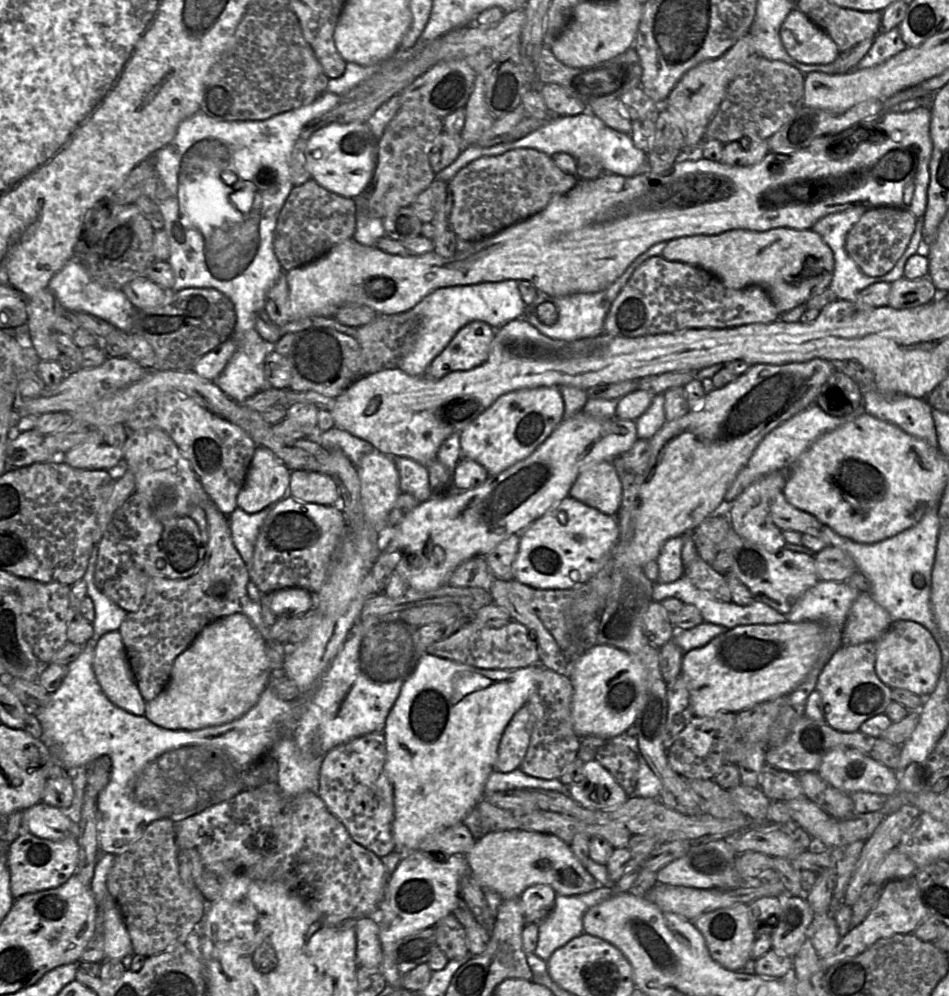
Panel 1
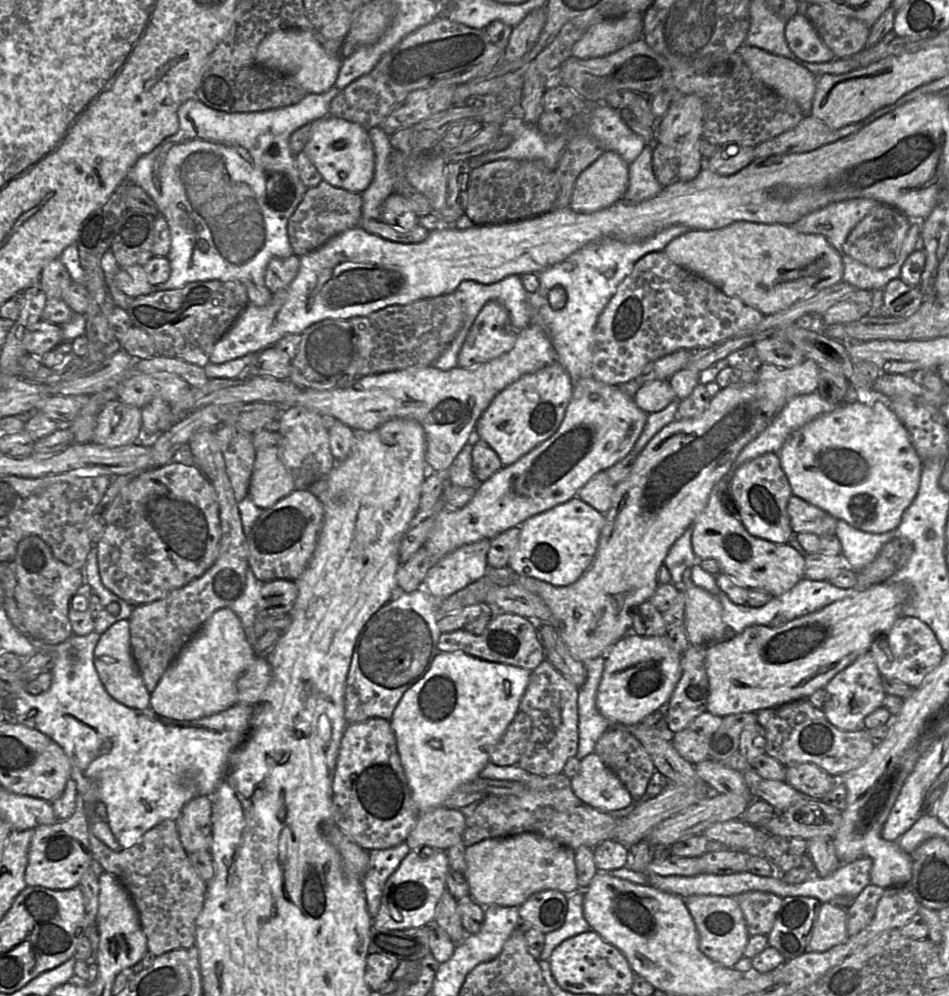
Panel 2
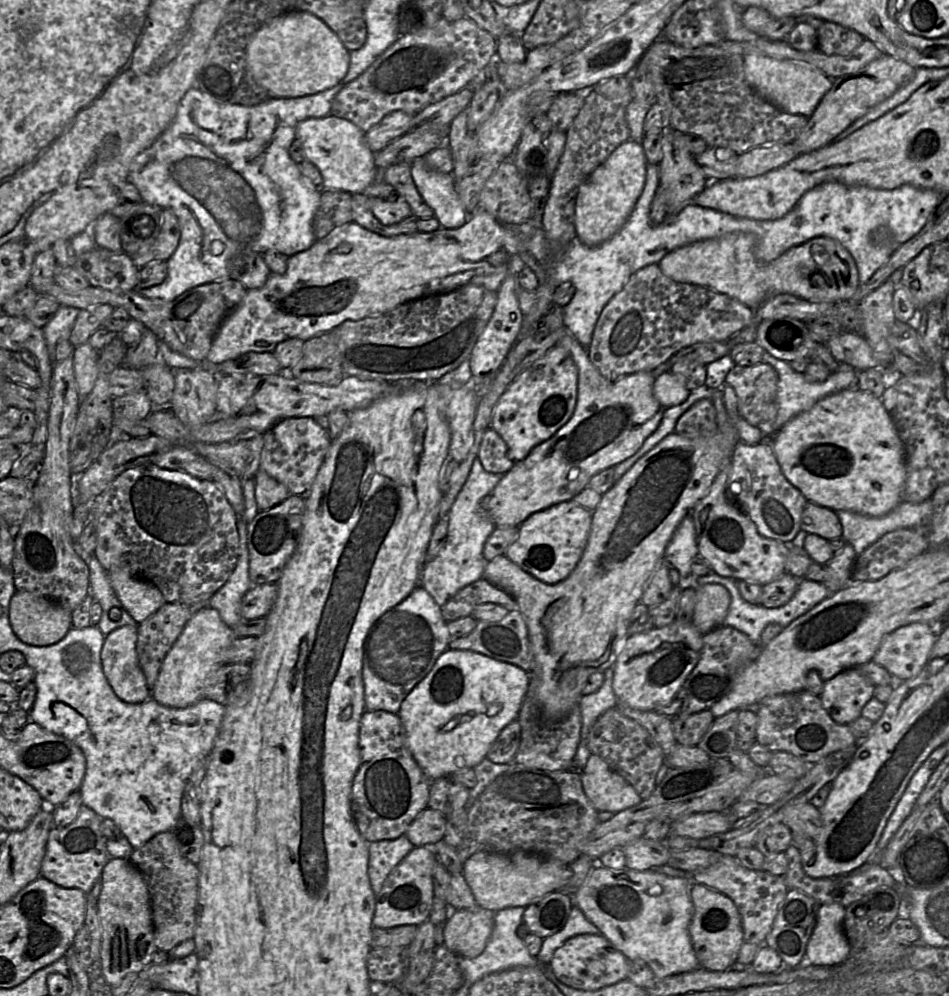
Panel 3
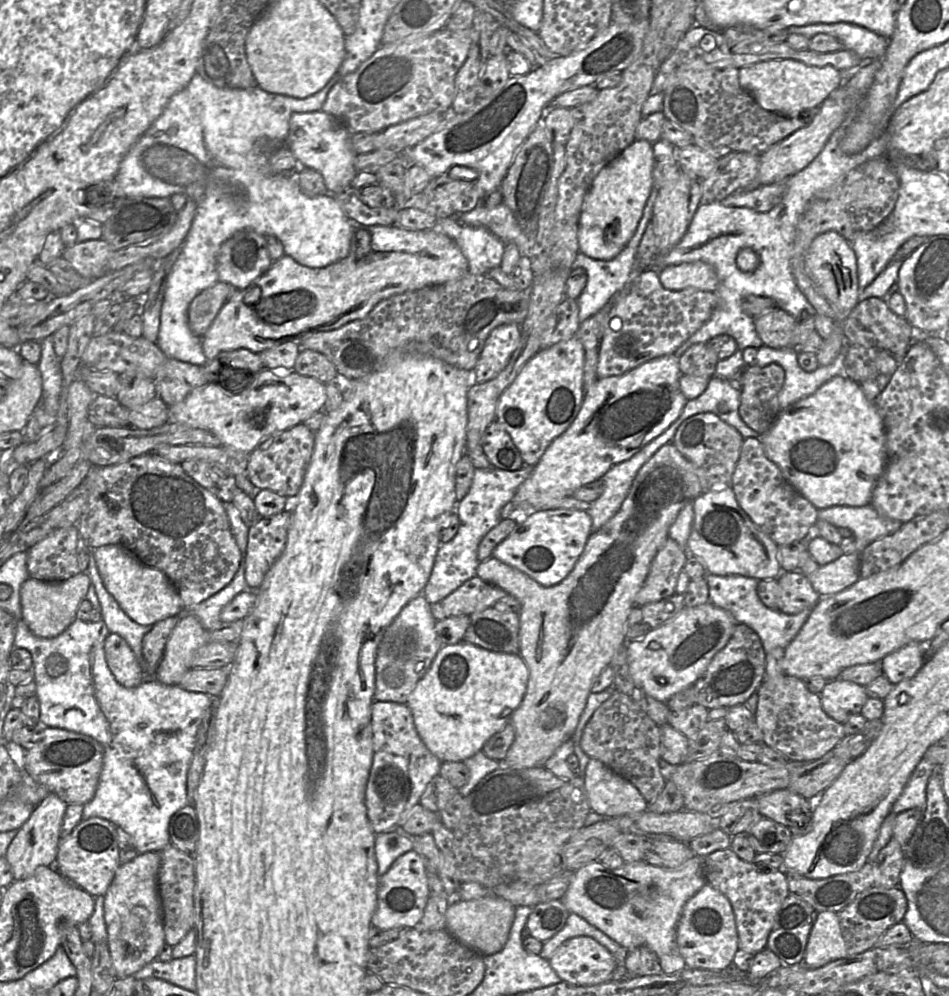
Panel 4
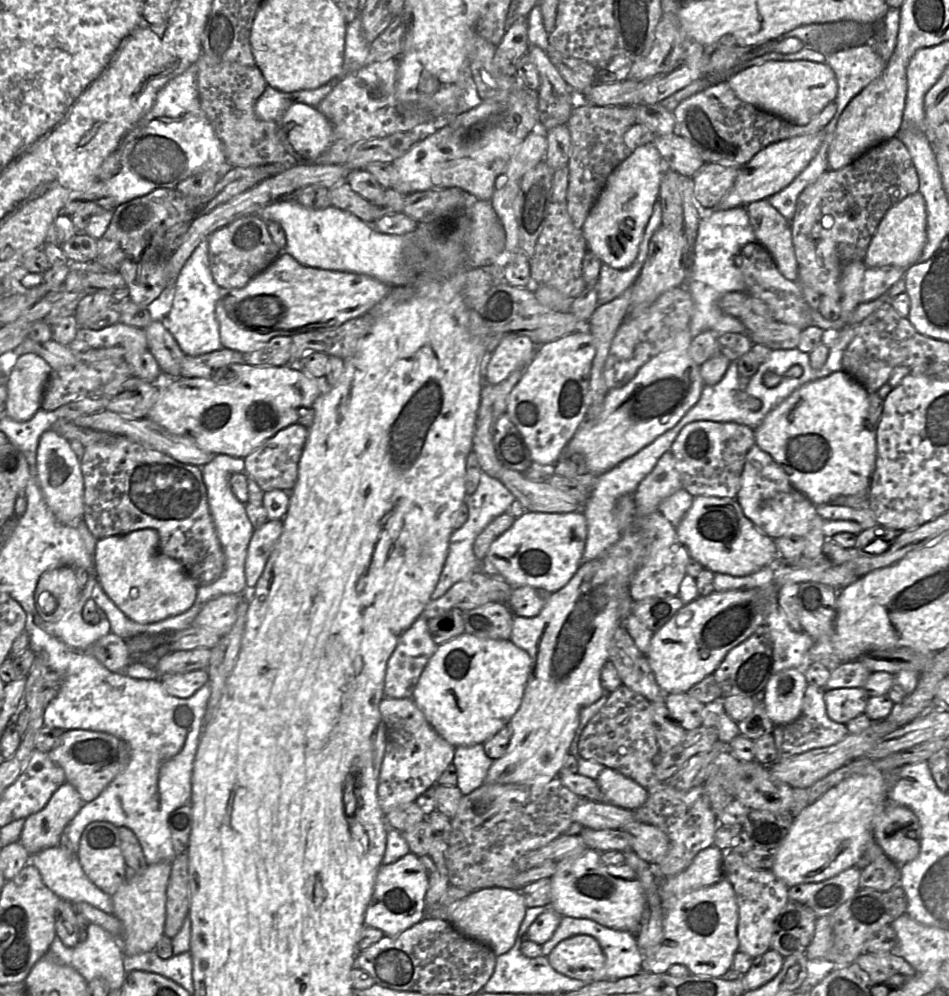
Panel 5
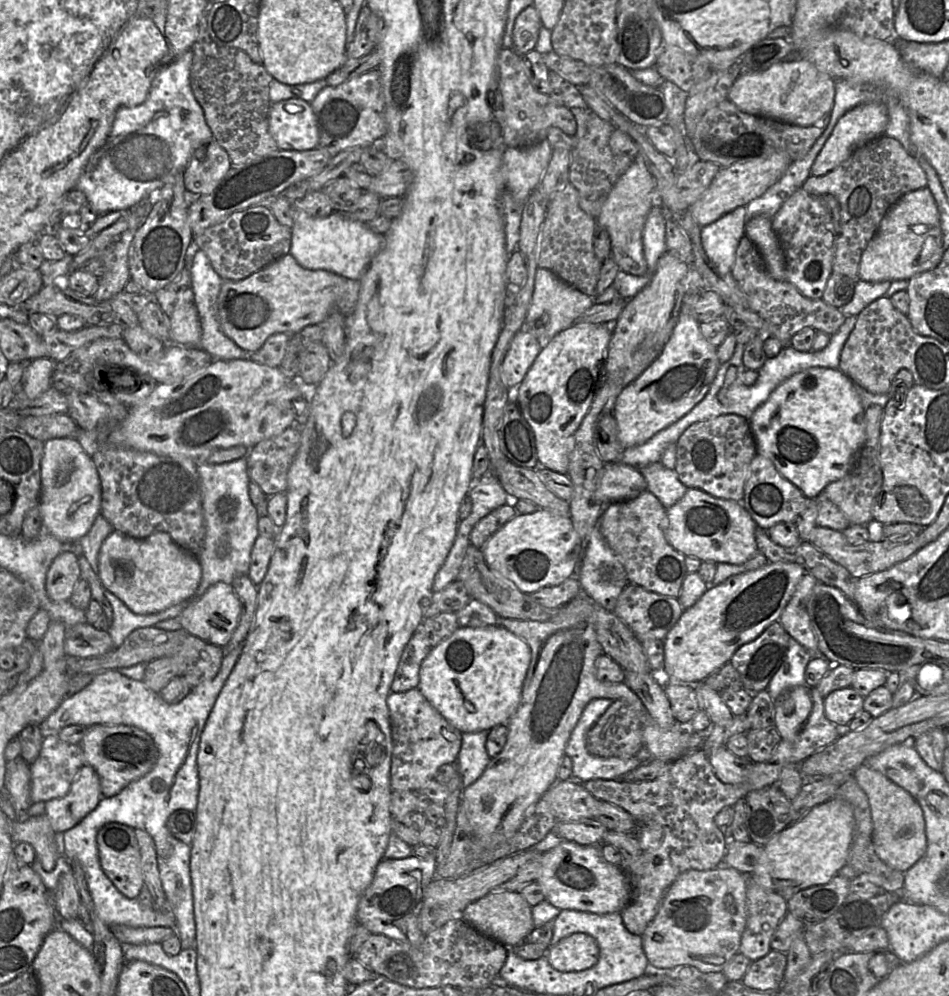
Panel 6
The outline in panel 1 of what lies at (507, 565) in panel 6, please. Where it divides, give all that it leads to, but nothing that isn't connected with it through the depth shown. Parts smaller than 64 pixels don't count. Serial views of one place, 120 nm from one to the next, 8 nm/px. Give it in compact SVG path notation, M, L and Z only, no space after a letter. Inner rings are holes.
M568 495L520 535L518 554L512 564L513 579L538 589L570 589L588 582L606 564L620 536L617 515L607 515Z

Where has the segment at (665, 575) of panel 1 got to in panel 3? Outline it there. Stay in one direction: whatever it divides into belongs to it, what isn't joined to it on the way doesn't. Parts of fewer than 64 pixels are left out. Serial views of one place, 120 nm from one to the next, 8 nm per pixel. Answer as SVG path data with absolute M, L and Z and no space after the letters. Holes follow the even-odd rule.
M688 514L680 522L665 550L665 559L679 571L679 586L683 592L695 584L691 564L697 555L695 525L692 515Z

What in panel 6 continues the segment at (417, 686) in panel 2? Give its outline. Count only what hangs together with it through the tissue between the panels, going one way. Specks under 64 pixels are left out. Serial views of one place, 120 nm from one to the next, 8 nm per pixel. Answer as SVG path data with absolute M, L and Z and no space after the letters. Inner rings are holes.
M461 626L431 648L421 664L417 688L461 733L490 731L507 724L516 711L530 660L528 644L504 627Z

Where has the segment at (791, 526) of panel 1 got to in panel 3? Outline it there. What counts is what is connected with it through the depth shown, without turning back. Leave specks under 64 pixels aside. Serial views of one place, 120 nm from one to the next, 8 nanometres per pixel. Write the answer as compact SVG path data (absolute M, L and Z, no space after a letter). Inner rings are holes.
M807 502L802 518L801 530L816 534L828 541L842 536L842 525L834 510Z

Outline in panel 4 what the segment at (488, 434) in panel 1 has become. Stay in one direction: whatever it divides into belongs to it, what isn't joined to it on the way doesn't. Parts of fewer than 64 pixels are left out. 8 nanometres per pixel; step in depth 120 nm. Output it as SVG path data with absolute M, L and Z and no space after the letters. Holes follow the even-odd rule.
M576 336L543 348L526 362L514 381L500 395L495 420L510 435L521 454L524 466L534 467L550 443L567 430L579 413L585 394L584 359L584 347Z

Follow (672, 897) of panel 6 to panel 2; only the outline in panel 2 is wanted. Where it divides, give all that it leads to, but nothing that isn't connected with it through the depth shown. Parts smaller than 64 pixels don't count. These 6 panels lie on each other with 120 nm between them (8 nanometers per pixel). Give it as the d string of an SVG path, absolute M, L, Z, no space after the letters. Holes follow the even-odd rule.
M694 895L685 899L698 933L699 949L714 963L725 968L733 968L744 957L749 940L746 922L734 897Z

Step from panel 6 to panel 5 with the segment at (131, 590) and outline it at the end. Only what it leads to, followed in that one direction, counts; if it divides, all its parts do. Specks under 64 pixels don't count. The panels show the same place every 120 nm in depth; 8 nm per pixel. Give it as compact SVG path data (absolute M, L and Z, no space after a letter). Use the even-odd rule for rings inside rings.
M147 528L98 540L95 574L106 595L131 620L149 624L181 614L194 604L198 585L175 559L159 550L159 534Z

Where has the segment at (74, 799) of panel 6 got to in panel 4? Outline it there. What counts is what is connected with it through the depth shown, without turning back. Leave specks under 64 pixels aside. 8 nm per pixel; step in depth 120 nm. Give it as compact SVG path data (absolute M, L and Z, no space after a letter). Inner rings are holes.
M49 793L34 809L28 820L18 829L5 853L15 881L30 877L39 866L55 862L60 842L60 828L68 804L56 794Z

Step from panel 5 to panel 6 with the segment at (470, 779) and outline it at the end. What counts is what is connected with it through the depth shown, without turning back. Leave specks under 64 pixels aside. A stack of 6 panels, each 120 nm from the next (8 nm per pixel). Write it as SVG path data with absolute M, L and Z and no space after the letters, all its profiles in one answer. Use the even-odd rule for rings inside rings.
M488 732L462 733L461 749L455 766L461 777L462 786L465 788L482 775L492 759L485 747Z

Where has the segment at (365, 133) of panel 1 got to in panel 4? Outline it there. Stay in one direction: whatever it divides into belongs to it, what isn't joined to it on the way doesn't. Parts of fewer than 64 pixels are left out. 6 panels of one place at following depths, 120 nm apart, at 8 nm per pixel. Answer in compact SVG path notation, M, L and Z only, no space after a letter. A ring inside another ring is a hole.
M319 111L293 113L289 120L285 145L298 160L300 167L314 169L324 179L327 194L338 194L351 185L356 175L355 154L351 145L351 132L331 115Z

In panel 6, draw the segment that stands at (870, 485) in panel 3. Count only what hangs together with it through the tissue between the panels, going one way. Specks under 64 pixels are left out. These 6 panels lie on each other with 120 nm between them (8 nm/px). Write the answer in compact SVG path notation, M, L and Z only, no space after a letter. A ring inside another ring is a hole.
M811 367L780 383L748 421L757 453L769 458L778 472L806 498L816 499L829 483L843 478L853 467L866 440L865 410L856 384L840 369Z

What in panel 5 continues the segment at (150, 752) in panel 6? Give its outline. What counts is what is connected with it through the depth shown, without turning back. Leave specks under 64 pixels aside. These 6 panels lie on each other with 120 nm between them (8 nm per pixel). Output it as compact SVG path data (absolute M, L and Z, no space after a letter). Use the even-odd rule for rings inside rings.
M73 729L64 731L58 745L48 755L64 770L66 782L78 791L86 804L97 798L126 768L131 749L125 741L111 734Z

